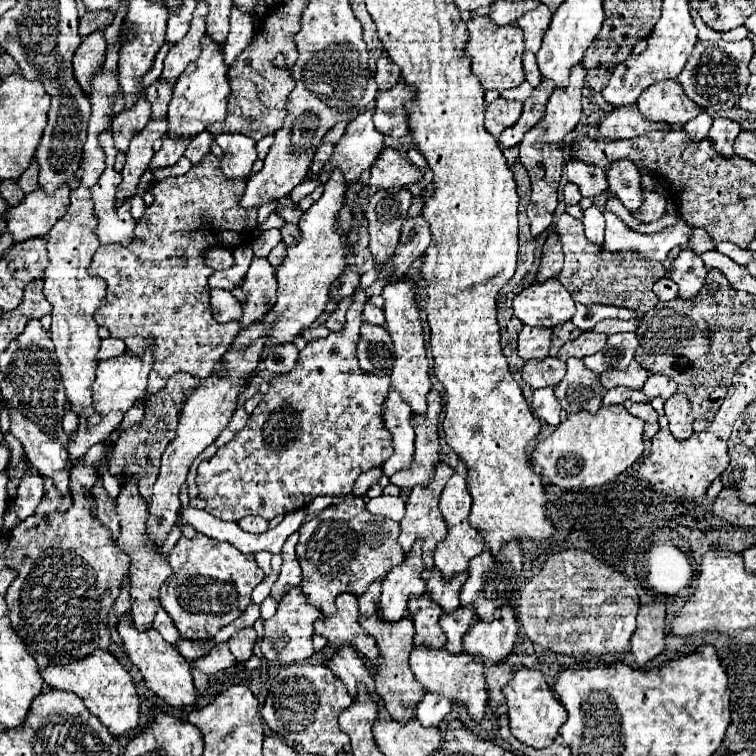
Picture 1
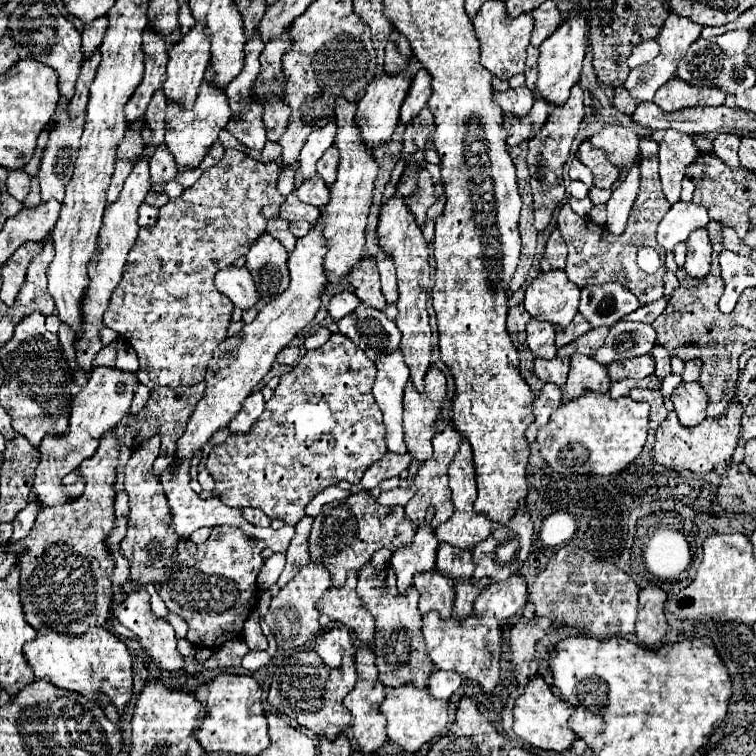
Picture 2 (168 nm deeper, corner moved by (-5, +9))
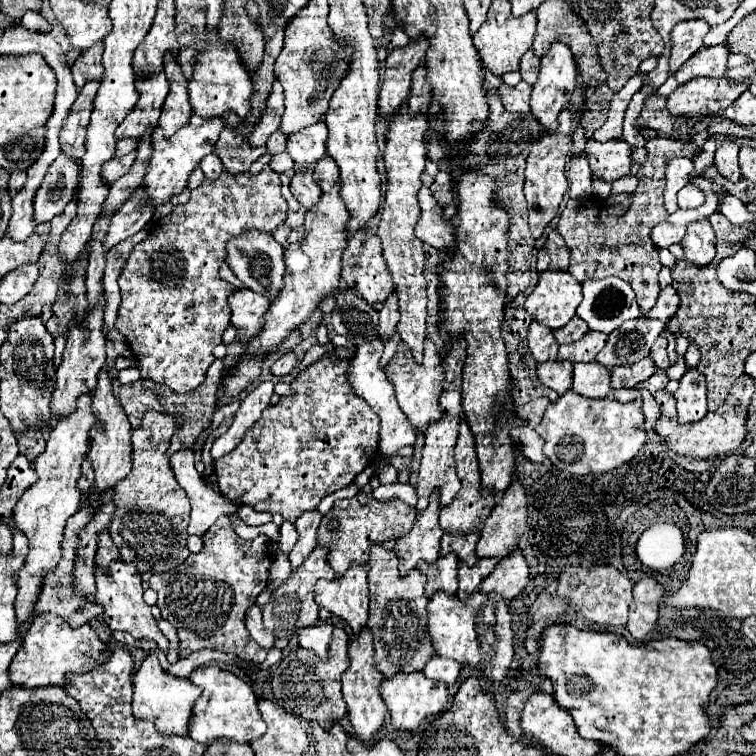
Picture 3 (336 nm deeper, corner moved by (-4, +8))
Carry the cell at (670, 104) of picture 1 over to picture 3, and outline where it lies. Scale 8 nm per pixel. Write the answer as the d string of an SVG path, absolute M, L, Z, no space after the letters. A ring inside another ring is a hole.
M695 78L667 98L667 110L673 116L713 116L733 104L747 88L749 80Z

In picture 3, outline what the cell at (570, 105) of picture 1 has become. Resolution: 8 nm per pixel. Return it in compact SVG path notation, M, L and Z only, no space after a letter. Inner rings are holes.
M565 108L559 114L559 128L551 134L543 134L539 142L533 144L529 156L527 156L527 168L525 168L525 200L529 208L529 228L533 238L539 238L545 230L545 226L555 218L559 204L563 200L563 194L569 188L569 182L565 178L565 162L567 156L571 156L571 112Z

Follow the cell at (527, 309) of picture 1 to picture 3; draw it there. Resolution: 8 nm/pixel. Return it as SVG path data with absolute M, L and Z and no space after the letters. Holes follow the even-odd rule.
M547 270L539 276L537 286L525 300L525 310L539 324L559 330L573 316L581 302L581 284L569 272Z

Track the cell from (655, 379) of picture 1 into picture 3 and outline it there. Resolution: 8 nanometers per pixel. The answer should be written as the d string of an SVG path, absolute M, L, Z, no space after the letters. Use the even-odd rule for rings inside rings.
M661 334L655 340L655 344L653 344L653 348L650 350L650 356L659 370L667 370L671 366L669 358L667 358L667 338L665 338L665 334Z

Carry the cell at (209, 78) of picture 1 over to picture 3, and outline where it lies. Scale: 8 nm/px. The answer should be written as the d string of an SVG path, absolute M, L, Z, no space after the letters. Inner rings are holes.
M197 114L191 116L191 122L187 126L183 126L181 130L177 130L175 136L165 138L163 130L157 126L151 134L151 144L153 144L153 154L147 166L147 174L143 178L143 188L147 192L147 206L157 208L165 202L169 202L175 194L181 194L187 186L187 178L189 174L199 166L201 158L205 158L207 154L213 152L215 142L219 140L221 130L225 128L223 122L219 122L219 118L199 118Z

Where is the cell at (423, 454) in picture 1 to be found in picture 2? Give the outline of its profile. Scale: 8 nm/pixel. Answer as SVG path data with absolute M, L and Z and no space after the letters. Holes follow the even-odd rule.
M432 365L424 383L426 383L426 393L418 393L412 383L408 383L406 389L404 389L406 445L408 445L408 453L412 455L412 459L420 461L420 463L424 463L432 457L432 437L436 433L436 421L438 421L438 413L442 409L442 401L446 399L446 377L436 365Z

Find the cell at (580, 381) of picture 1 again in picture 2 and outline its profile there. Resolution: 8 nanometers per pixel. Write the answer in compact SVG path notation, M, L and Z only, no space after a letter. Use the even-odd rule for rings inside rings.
M572 355L568 381L564 385L564 393L568 399L576 399L588 391L606 393L608 387L610 379L604 365L586 355Z

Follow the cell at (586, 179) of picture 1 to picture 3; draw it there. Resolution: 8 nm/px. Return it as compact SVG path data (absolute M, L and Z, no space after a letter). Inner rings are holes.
M587 140L587 154L593 176L605 182L615 182L621 176L629 174L633 166L631 160L633 150L635 148L625 140L609 140L609 142Z

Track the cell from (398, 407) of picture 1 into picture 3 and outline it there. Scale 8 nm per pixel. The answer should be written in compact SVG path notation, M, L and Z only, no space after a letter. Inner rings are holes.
M373 338L371 342L355 346L353 352L355 354L353 354L351 364L347 368L347 382L351 384L353 394L359 396L359 398L363 398L367 402L367 406L371 406L371 410L381 420L381 428L379 428L379 452L383 456L395 456L399 448L415 444L415 428L411 426L411 422L407 420L407 416L399 408L399 404L395 400L395 390L393 390L391 382L387 380L385 370L379 366L379 358L383 354L383 342L379 338Z

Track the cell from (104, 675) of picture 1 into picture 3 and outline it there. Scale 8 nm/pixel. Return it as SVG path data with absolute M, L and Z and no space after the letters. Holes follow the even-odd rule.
M43 612L35 616L31 626L23 634L23 644L9 666L9 678L15 686L23 686L23 688L37 688L37 686L49 686L49 684L63 686L65 674L79 674L79 672L91 670L97 664L107 662L109 656L111 652L97 638L97 634L89 624L71 628L57 614Z

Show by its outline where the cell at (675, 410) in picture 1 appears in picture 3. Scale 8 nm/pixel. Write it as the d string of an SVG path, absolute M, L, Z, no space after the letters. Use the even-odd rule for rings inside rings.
M685 374L679 380L675 400L677 400L677 420L681 424L699 422L707 414L705 392L707 392L705 378L701 374Z

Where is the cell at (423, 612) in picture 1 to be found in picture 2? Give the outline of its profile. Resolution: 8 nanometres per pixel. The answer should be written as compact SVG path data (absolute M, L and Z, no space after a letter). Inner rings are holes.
M418 573L414 577L414 587L420 593L420 613L426 615L430 611L440 613L442 619L452 617L452 593L454 583L448 581L442 573Z

